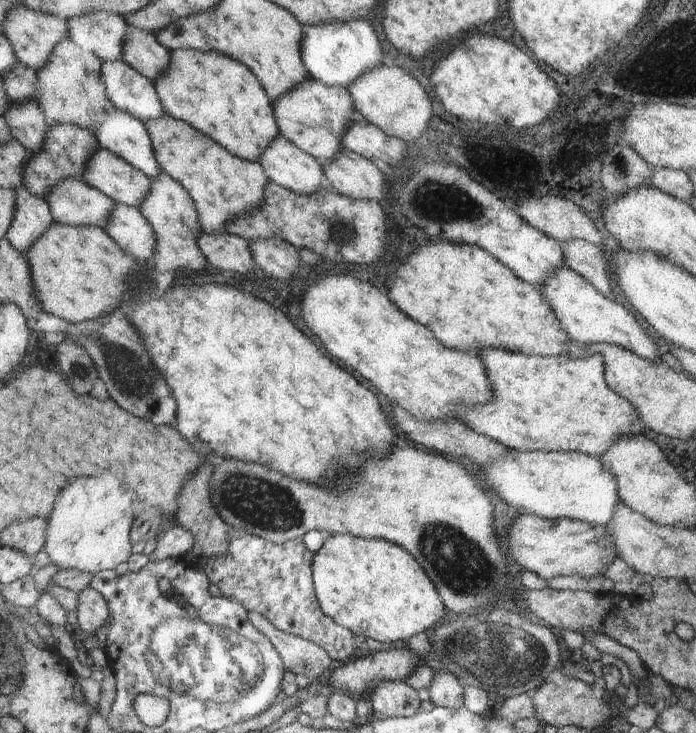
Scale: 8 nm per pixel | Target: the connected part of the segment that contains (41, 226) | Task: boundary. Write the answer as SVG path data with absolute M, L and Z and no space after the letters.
M23 185L12 190L17 197L15 214L6 239L26 256L33 243L55 221L49 203Z

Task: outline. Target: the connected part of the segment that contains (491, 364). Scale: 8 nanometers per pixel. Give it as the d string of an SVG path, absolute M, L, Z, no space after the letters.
M481 348L477 356L481 356L481 360L485 360L485 368L489 368L489 384L493 384L494 399L463 409L459 420L470 426L476 434L501 443L507 450L543 453L569 451L597 458L619 436L634 435L631 422L638 419L636 410L624 398L607 388L602 376L601 355L542 357Z

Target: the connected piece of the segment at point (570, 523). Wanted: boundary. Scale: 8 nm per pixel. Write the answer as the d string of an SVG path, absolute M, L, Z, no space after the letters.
M520 514L510 525L508 536L508 555L515 566L522 570L533 572L535 576L553 578L576 574L583 578L602 575L607 565L618 557L614 551L610 534L601 527L589 527L587 524L569 518L546 519L531 515Z

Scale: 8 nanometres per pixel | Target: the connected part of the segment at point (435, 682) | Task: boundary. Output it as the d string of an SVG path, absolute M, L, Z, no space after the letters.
M444 670L430 673L429 699L437 707L458 709L464 706L464 686L453 673Z

